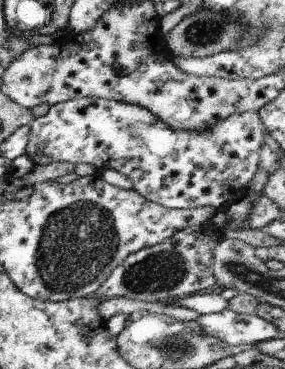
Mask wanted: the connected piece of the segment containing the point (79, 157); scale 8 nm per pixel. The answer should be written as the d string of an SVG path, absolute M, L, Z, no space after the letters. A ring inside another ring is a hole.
M74 98L55 103L40 117L28 123L28 141L25 154L34 166L52 162L94 165L100 169L115 169L130 179L134 191L145 200L165 208L189 210L208 206L216 212L246 195L248 182L257 171L258 153L265 127L258 112L246 111L232 114L201 132L176 130L162 123L147 109L116 100L102 98Z

